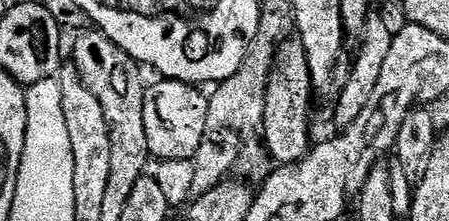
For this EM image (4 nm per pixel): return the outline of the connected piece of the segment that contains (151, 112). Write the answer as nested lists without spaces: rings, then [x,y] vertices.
[[[156,79],[156,84],[146,89],[143,93],[143,117],[145,118],[145,138],[149,142],[149,150],[156,161],[160,160],[194,160],[197,154],[197,146],[201,146],[201,137],[205,134],[205,118],[207,117],[208,97],[202,96],[200,89],[193,84],[186,84],[180,80]]]

